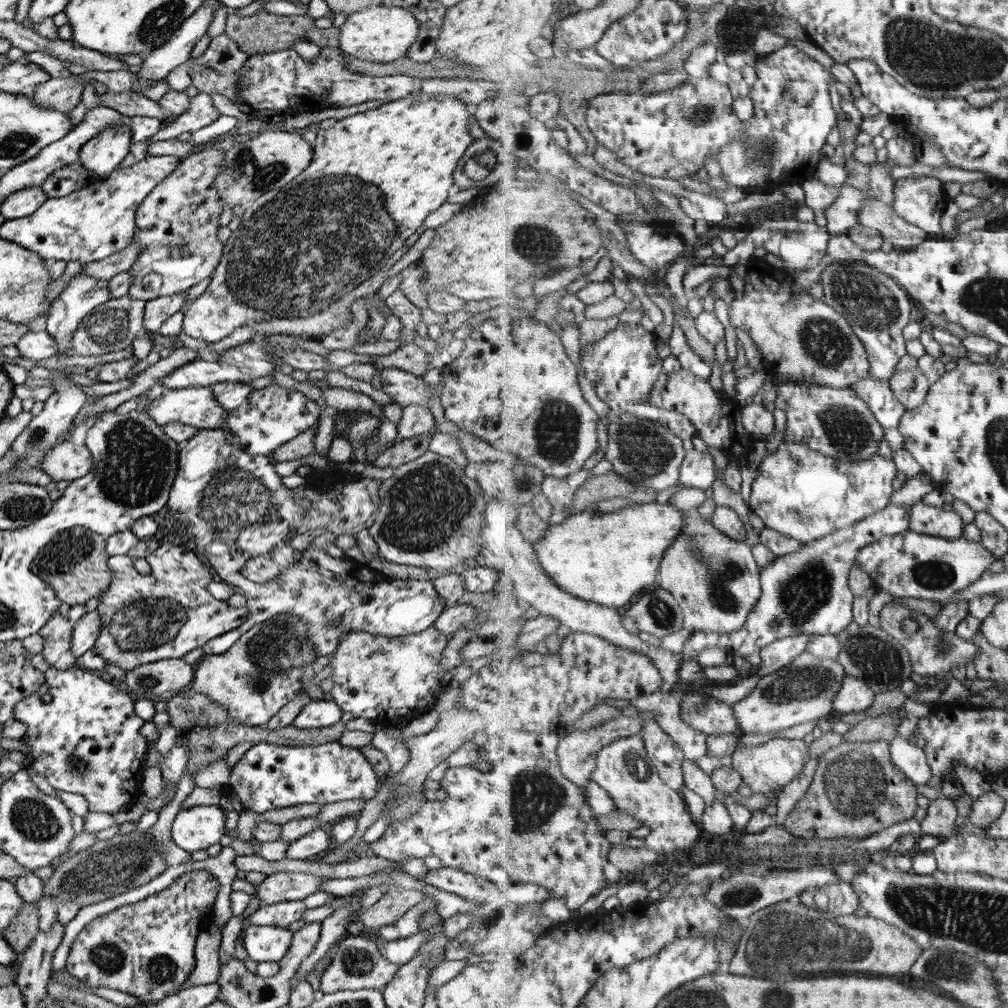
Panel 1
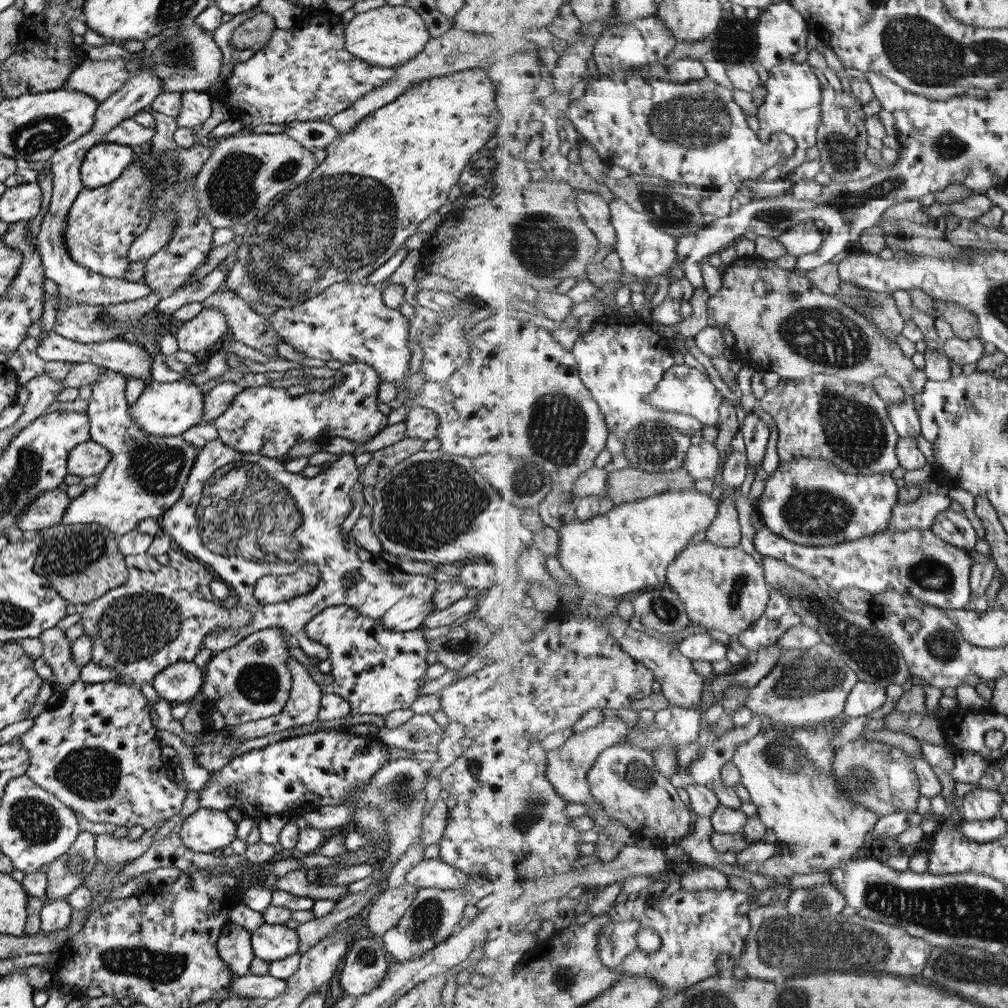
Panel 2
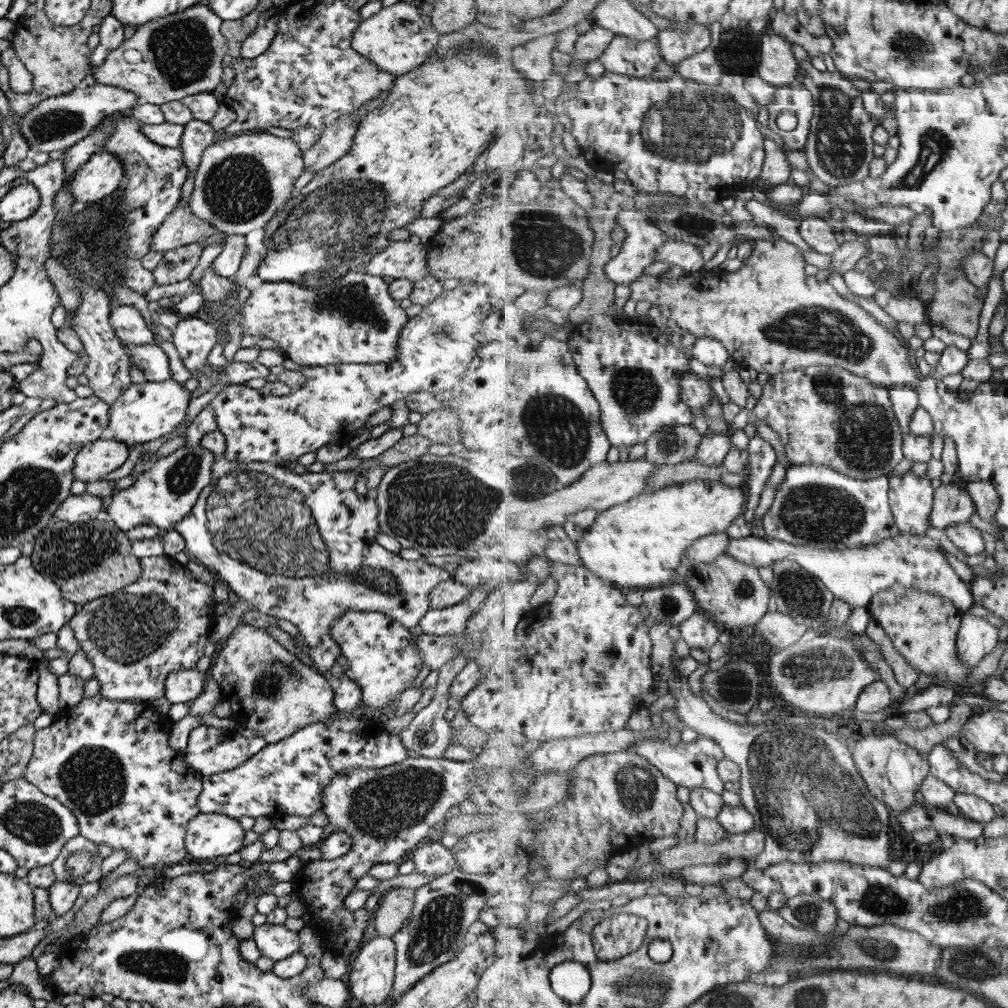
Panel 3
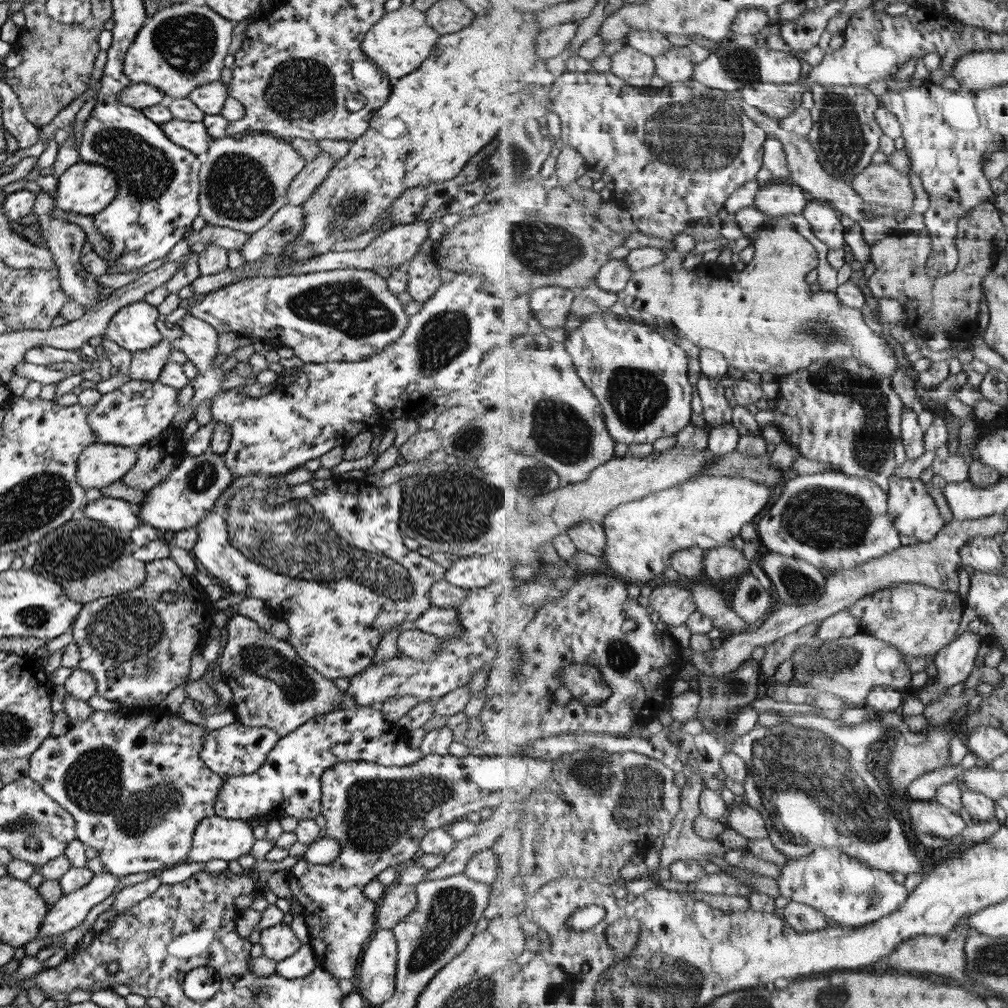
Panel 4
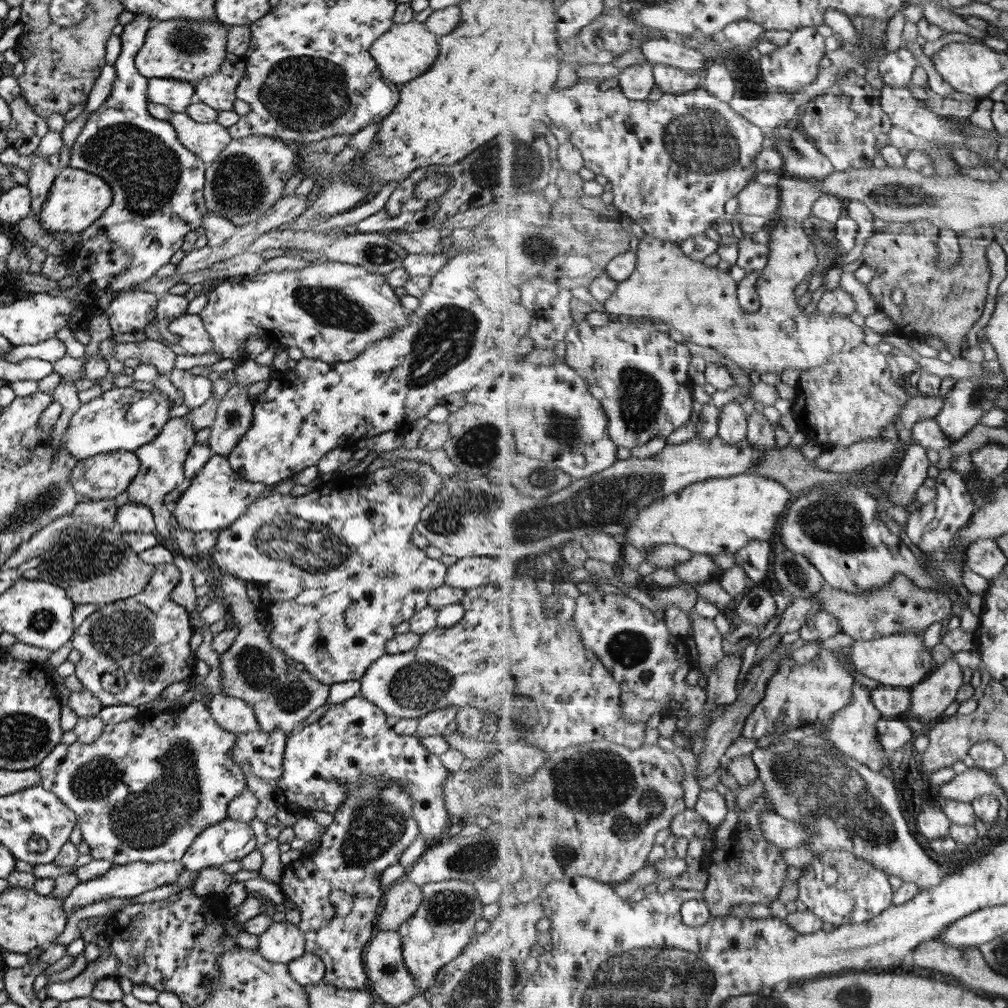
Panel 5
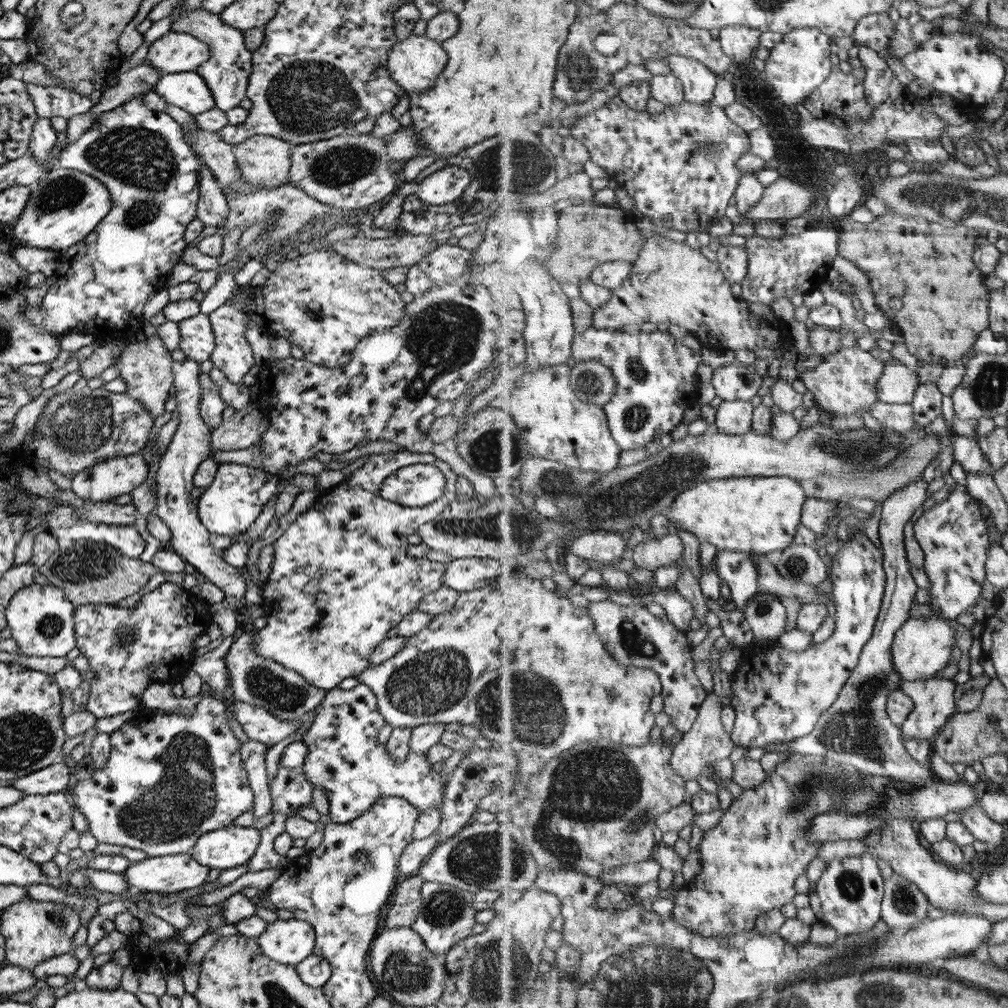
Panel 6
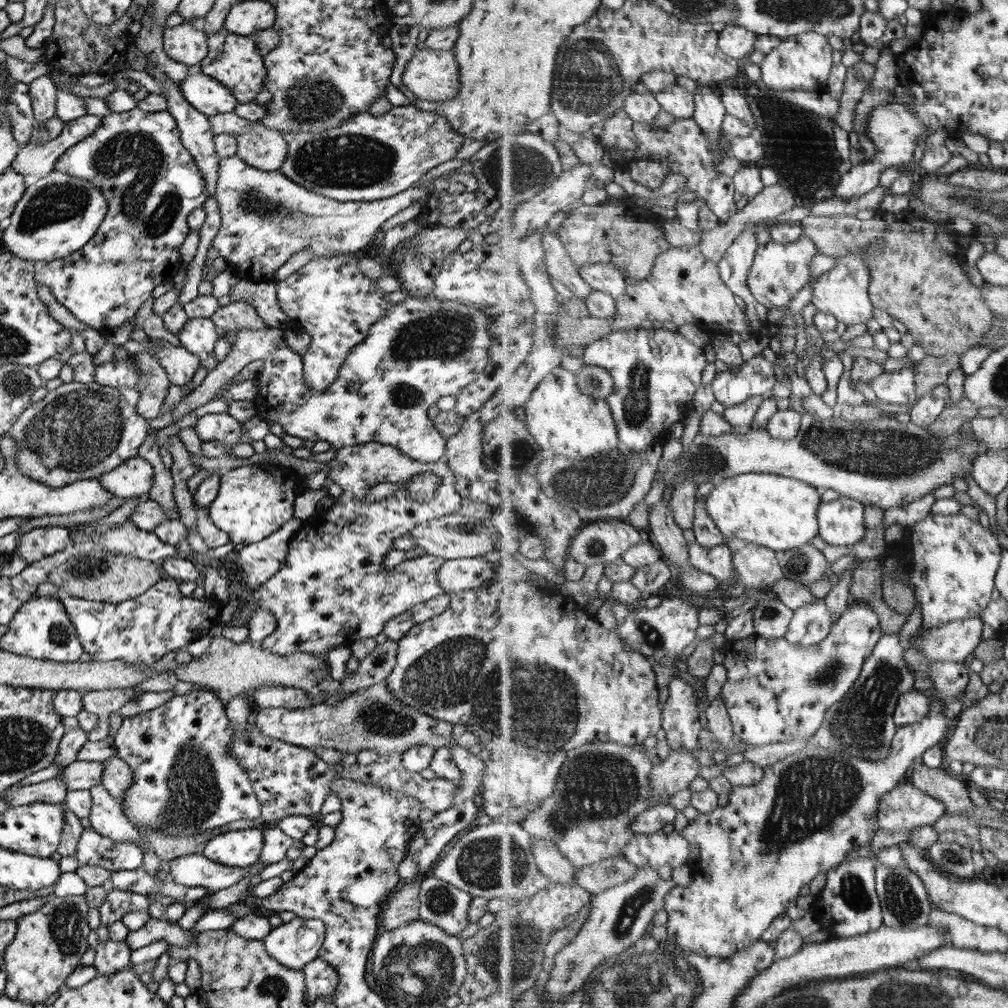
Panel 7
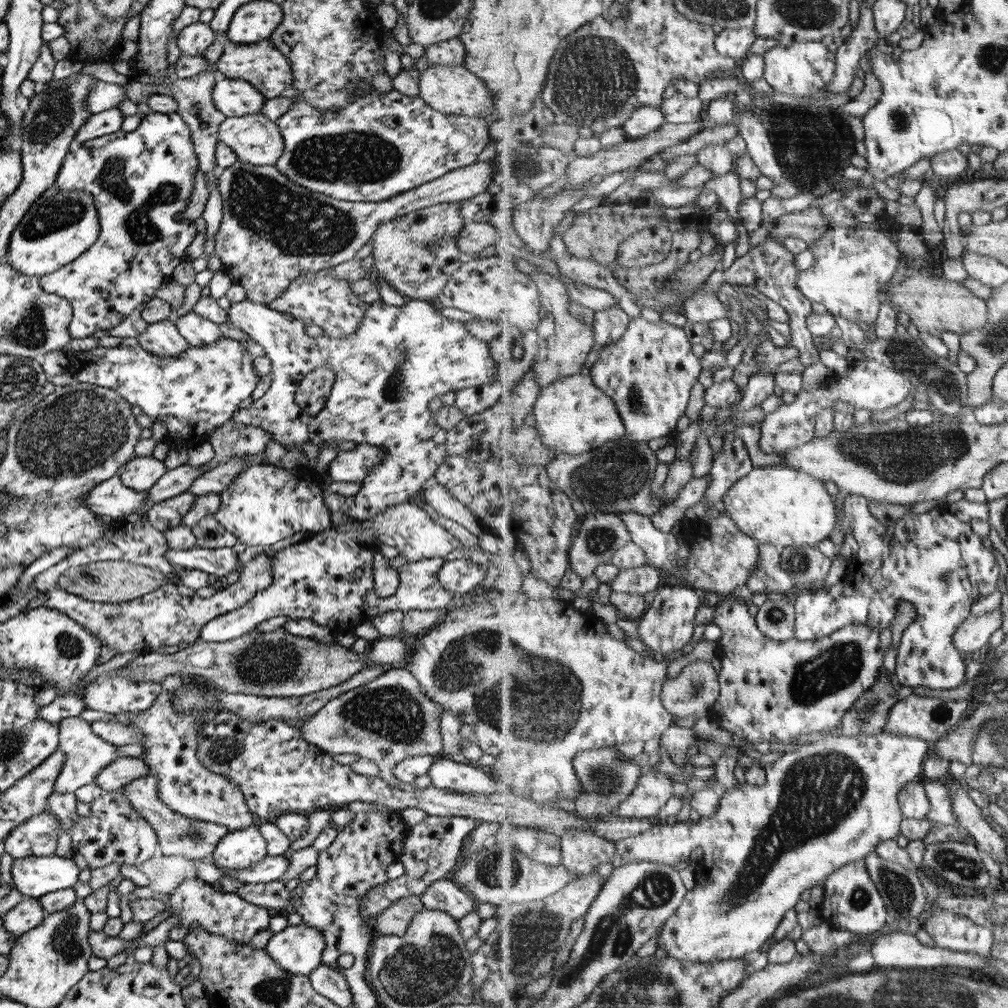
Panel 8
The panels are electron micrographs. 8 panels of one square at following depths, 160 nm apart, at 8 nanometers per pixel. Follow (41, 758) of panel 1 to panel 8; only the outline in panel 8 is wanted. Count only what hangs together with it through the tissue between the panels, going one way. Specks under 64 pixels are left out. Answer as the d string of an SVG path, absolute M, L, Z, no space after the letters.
M161 691L155 697L155 700L151 703L151 706L149 706L147 710L141 711L141 713L137 713L137 716L133 718L133 722L131 722L131 724L125 725L129 726L129 729L141 731L141 733L145 735L145 740L143 740L143 742L140 742L143 749L145 749L145 752L143 752L143 754L141 754L139 758L141 758L141 761L143 761L143 763L147 765L149 776L157 779L157 797L159 797L159 801L161 801L161 803L163 804L166 804L173 812L176 812L177 814L184 816L185 818L194 818L195 820L202 820L203 822L214 822L215 824L220 824L221 826L224 826L225 828L227 828L228 831L238 831L251 825L258 825L260 821L255 818L255 816L249 810L249 807L245 804L245 798L241 796L241 792L239 792L237 788L233 788L235 787L235 784L233 784L231 780L227 780L225 776L211 774L211 772L209 772L209 769L205 769L201 766L201 764L199 764L199 760L197 760L197 756L195 756L197 745L199 745L199 732L201 731L201 728L203 728L203 725L207 722L207 720L211 718L210 713L177 713L175 712L175 710L173 710L174 702L172 700L174 700L173 693Z

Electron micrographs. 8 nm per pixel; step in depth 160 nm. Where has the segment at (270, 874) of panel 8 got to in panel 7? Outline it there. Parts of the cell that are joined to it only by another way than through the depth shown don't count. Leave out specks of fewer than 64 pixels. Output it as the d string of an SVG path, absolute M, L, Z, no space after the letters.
M199 854L177 856L169 861L169 874L176 884L183 886L201 886L218 891L249 874L249 868L235 868L217 864Z

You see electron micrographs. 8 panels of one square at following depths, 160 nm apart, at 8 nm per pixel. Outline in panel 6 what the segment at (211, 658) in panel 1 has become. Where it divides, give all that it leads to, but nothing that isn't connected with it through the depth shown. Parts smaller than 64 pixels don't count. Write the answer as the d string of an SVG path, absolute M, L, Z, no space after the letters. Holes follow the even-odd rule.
M191 359L172 361L171 378L175 387L178 425L169 444L161 455L156 472L156 508L153 512L169 528L170 539L166 547L201 573L206 580L212 582L224 596L233 596L242 601L245 594L245 580L237 567L225 563L221 552L214 549L208 542L208 531L200 524L196 513L196 504L189 498L191 477L201 459L207 459L210 454L210 430L204 420L198 415L197 403L202 389L198 384L199 365ZM242 632L227 649L223 662L226 668L226 678L231 694L229 699L255 705L255 708L265 708L281 721L297 721L313 711L325 696L326 691L315 688L301 675L277 664L269 657L253 652L251 633Z

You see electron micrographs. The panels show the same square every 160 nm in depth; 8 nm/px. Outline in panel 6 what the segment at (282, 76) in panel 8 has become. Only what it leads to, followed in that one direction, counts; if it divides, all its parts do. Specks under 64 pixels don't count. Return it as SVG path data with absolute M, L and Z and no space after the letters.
M183 1L177 3L168 14L172 23L171 31L181 31L193 35L201 40L209 49L208 59L200 64L195 72L205 81L210 90L214 107L223 112L238 106L245 96L245 89L249 73L251 72L251 51L243 47L243 35L239 29L225 24L218 14L197 8L193 11L183 9Z

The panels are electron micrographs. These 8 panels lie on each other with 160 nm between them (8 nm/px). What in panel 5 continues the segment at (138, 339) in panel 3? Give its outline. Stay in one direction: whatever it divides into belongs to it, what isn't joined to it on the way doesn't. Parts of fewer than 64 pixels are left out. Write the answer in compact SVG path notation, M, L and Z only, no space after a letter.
M138 12L123 25L122 32L118 35L121 50L112 64L114 79L109 94L93 112L88 114L75 142L69 148L68 166L83 169L85 172L101 177L101 180L104 180L112 190L112 201L89 227L81 232L79 245L72 244L73 250L66 254L65 261L71 268L69 277L77 279L78 284L62 291L71 295L79 292L89 294L89 292L95 292L95 289L111 292L113 299L109 301L109 305L103 311L90 311L89 317L92 314L105 314L112 335L129 332L138 336L139 332L144 333L145 324L157 320L154 311L158 296L133 287L151 278L161 266L169 264L174 252L180 250L185 234L195 231L200 226L203 214L207 211L202 193L205 165L178 141L168 121L153 118L146 109L147 79L136 71L134 56L143 46L151 19L148 14Z

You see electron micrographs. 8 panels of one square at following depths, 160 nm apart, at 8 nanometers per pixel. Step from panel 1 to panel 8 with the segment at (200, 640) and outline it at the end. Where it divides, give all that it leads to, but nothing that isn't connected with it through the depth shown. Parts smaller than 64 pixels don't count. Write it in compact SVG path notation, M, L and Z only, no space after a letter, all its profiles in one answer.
M259 553L242 567L233 584L228 586L217 584L217 590L208 598L200 598L195 594L190 597L181 596L177 593L176 582L169 579L143 596L120 603L83 600L81 597L55 588L45 592L48 597L43 607L57 609L80 624L85 632L98 638L101 646L115 650L115 656L131 650L139 650L142 653L160 646L194 643L200 638L199 631L206 622L239 608L253 596L253 593L267 588L271 579L270 556Z

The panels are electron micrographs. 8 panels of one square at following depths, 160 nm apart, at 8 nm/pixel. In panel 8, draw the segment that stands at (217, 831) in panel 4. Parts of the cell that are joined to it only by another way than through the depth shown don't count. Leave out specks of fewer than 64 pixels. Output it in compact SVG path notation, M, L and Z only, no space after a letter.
M251 825L238 831L228 831L222 836L209 860L217 868L243 870L262 860L267 854L265 848L265 840L257 825Z

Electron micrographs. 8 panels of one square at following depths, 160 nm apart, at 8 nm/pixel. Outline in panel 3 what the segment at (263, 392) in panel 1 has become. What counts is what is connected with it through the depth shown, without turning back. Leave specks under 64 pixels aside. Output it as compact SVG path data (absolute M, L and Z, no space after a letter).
M473 282L458 284L449 292L443 290L439 297L421 308L418 316L406 320L398 336L398 355L393 362L305 367L301 370L305 385L284 396L260 394L243 383L228 385L208 403L214 412L216 428L224 436L225 450L222 456L228 461L283 465L284 462L297 460L302 454L316 451L322 445L334 444L339 434L352 433L363 427L371 414L383 406L390 406L395 400L401 400L414 392L435 394L437 390L453 388L467 370L477 349L487 344L487 340L481 342L481 320L485 318L485 312L489 314L493 308L503 310L503 306L495 306L495 299L499 296L489 290L473 290Z

